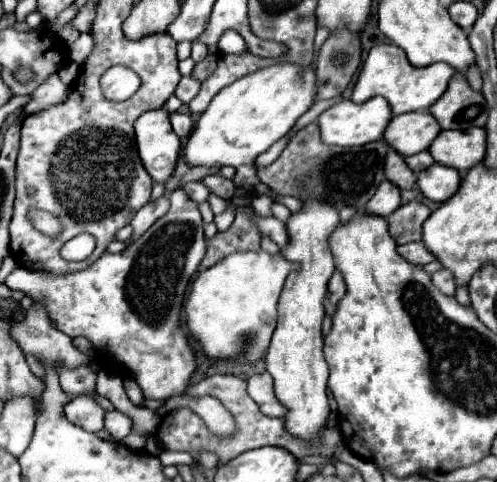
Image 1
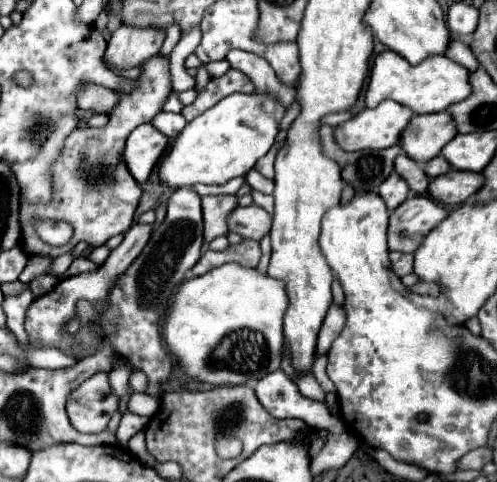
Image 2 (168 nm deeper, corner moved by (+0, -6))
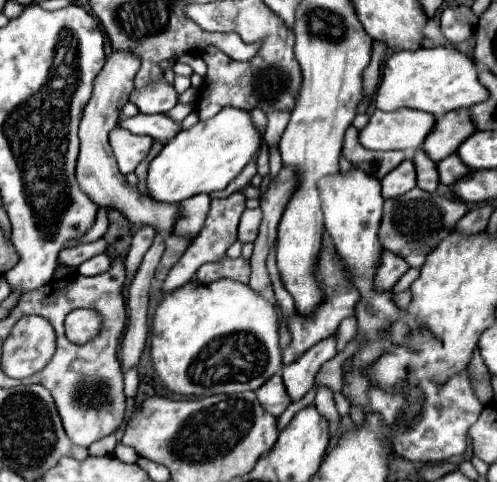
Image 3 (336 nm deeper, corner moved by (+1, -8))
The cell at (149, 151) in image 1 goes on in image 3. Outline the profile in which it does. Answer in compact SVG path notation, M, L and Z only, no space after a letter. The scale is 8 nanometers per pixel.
M114 128L110 134L110 144L114 148L114 156L118 162L118 168L122 174L130 174L136 170L136 166L150 154L152 150L152 138L150 136L138 136L128 132L126 128Z

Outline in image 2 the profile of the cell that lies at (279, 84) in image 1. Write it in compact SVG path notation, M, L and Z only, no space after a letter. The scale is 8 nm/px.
M237 92L237 94L223 98L211 110L207 110L205 114L191 120L181 130L181 134L173 140L167 154L159 162L161 184L177 190L177 188L195 186L195 184L225 184L231 178L245 176L255 166L255 162L259 158L263 158L269 152L269 148L273 146L283 114L285 114L285 108L279 102L275 102L275 98L269 94L255 94L255 92L253 94L241 94L241 92Z

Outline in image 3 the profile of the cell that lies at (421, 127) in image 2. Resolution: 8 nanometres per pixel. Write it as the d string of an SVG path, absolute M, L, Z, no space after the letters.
M468 110L448 112L436 118L436 124L432 132L426 136L422 148L428 152L428 156L432 156L432 160L438 162L448 154L454 154L458 144L462 144L472 132L474 126L468 118Z

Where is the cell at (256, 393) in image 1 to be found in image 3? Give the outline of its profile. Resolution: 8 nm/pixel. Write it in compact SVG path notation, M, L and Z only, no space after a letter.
M274 374L270 380L266 380L256 390L256 394L258 394L258 402L262 404L262 408L266 412L270 412L272 416L280 416L288 408L288 404L292 402L286 388L284 388L280 374Z

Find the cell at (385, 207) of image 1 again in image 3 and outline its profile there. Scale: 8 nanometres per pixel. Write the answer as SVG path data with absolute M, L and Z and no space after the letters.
M404 160L398 168L394 168L388 176L382 180L382 196L384 198L396 198L404 192L412 190L416 186L416 172L412 160Z

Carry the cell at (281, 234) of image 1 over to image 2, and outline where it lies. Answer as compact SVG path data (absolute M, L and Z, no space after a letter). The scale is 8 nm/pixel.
M257 204L239 206L229 216L229 230L251 240L263 238L271 230L271 216Z

